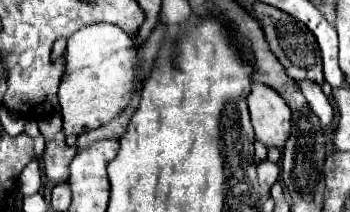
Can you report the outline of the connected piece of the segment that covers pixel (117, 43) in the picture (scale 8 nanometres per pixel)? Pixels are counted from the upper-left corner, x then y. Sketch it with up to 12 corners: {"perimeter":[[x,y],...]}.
{"perimeter":[[92,24],[68,38],[66,136],[108,124],[140,82],[136,36]]}

